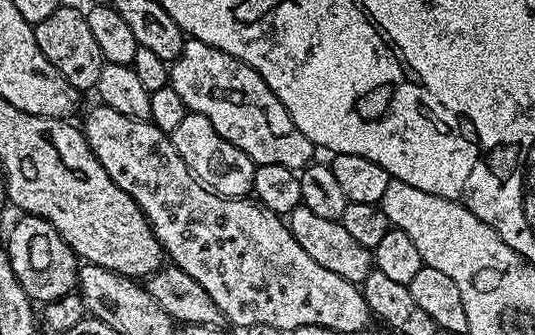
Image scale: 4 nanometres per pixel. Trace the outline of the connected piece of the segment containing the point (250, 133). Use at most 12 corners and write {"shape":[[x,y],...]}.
{"shape":[[186,38],[169,86],[253,164],[314,143],[243,61]]}

